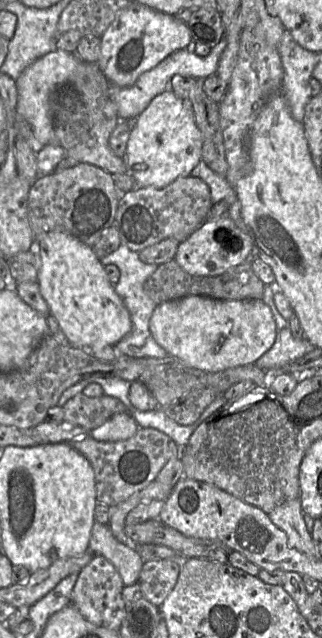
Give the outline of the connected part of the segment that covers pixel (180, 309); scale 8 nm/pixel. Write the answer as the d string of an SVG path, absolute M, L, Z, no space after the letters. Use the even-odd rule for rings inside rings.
M197 295L156 305L149 329L168 356L207 372L254 364L273 346L278 332L271 309L263 300L216 300Z

